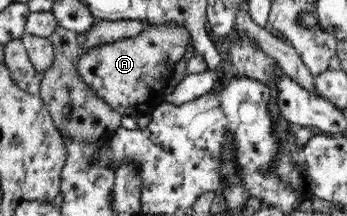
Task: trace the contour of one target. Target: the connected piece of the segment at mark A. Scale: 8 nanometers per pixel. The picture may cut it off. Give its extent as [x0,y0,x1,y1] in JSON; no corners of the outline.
[75,23,192,118]

